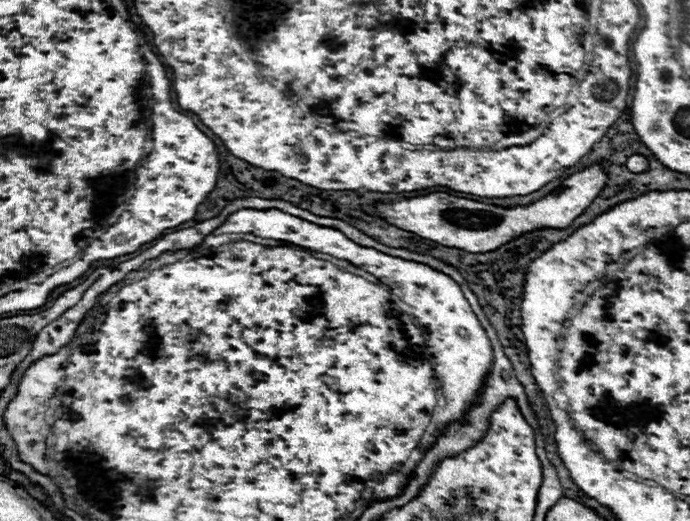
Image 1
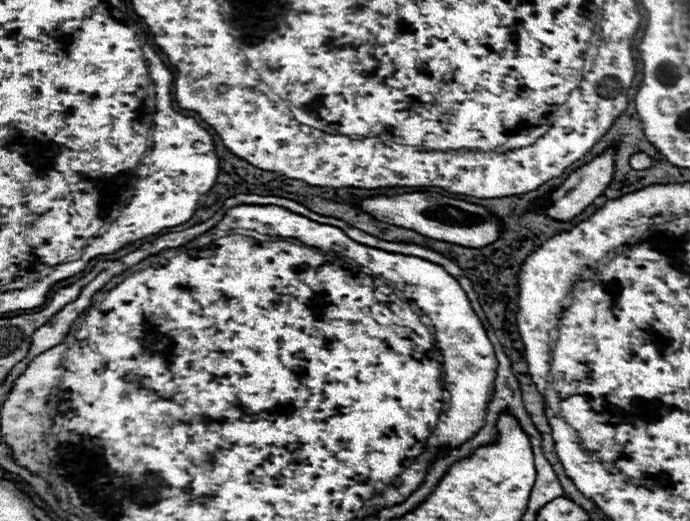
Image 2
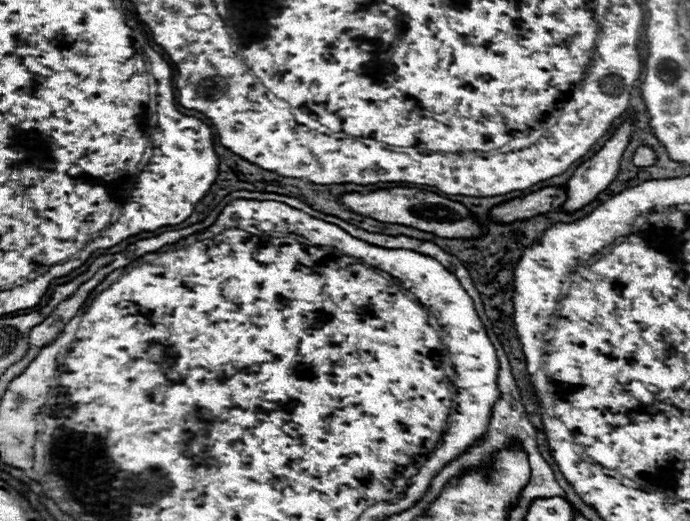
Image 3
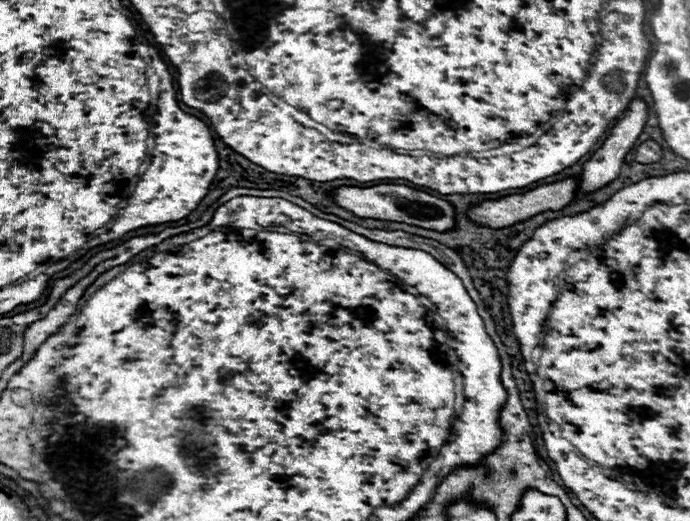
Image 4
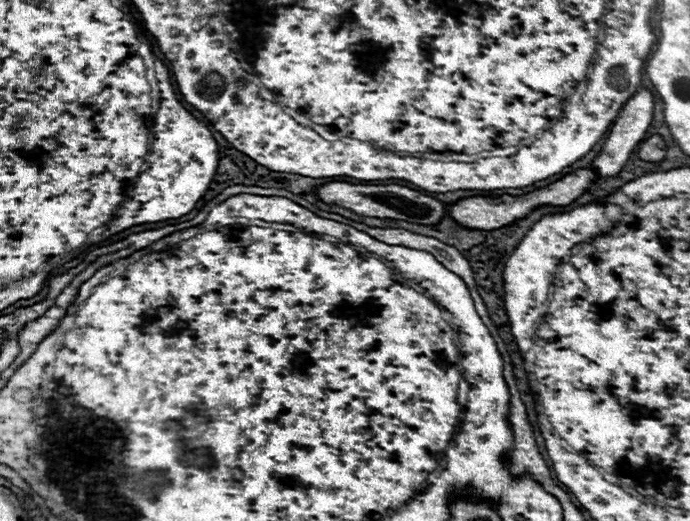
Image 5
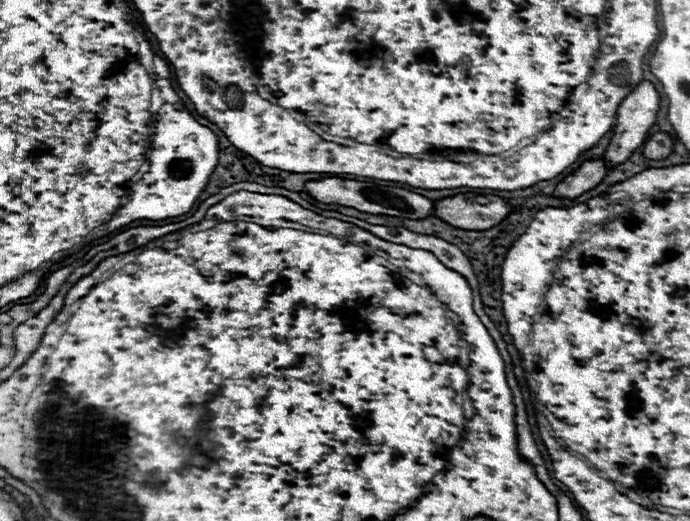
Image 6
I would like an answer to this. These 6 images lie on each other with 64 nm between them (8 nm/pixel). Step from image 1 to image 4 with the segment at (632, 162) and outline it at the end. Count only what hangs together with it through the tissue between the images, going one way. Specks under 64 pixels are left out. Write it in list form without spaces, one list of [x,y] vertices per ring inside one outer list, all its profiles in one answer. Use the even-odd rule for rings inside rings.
[[[646,140],[636,148],[636,162],[640,164],[652,164],[662,158],[662,146],[654,140]]]

